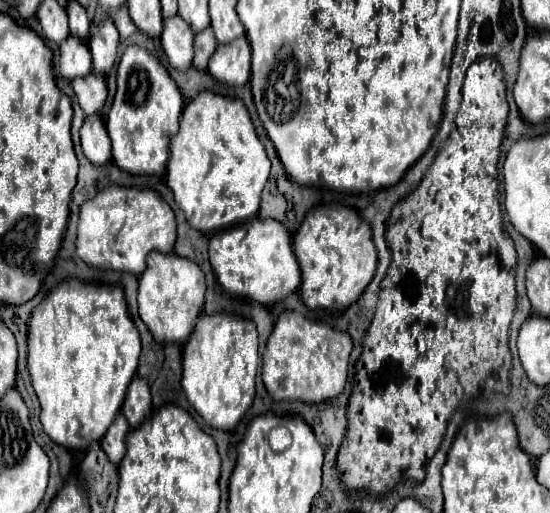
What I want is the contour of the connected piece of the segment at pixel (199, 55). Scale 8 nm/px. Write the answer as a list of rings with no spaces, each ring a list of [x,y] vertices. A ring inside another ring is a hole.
[[[206,28],[204,32],[196,34],[196,56],[194,56],[194,66],[198,70],[206,70],[208,68],[208,60],[214,54],[218,42],[214,38],[212,28]]]

